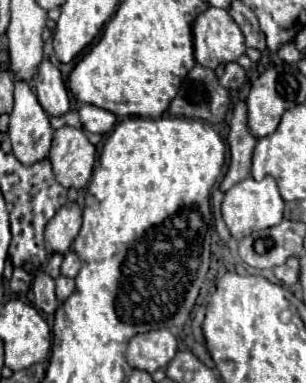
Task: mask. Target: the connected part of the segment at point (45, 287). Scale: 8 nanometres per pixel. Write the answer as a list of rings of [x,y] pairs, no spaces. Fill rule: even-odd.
[[[37,270],[33,280],[33,292],[35,292],[35,308],[53,314],[59,308],[59,300],[55,298],[55,280],[45,272]]]

